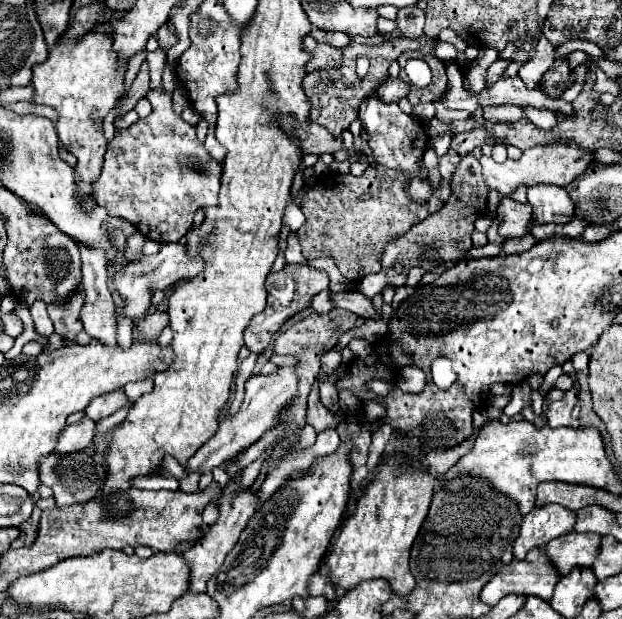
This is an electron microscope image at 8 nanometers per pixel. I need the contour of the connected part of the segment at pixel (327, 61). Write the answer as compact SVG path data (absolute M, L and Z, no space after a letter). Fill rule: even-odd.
M311 36L303 38L303 48L311 54L309 62L307 62L307 70L323 70L323 68L337 68L341 64L341 52L337 48L333 48L331 44L325 42L317 42Z

